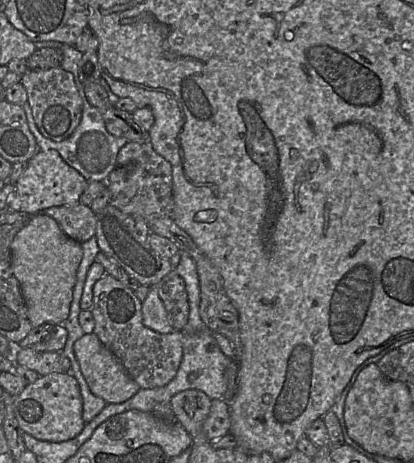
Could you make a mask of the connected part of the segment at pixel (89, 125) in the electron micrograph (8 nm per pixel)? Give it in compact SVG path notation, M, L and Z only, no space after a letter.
M43 41L43 42L34 42L36 47L52 47L56 49L60 49L63 53L63 61L60 67L68 72L71 72L74 77L75 84L77 86L79 95L83 101L82 108L82 117L79 125L75 129L75 131L65 140L63 141L53 141L46 137L44 137L39 131L33 115L32 110L29 103L26 101L22 106L25 111L27 123L31 133L33 134L37 145L40 150L48 150L53 149L56 150L60 156L64 159L64 161L77 170L88 182L103 182L106 181L109 174L115 167L116 159L119 150L129 142L125 138L115 137L110 134L103 120L103 116L101 112L90 102L87 100L83 84L80 81L79 71L80 71L80 61L82 59L82 52L78 51L74 46L70 46L64 43L60 43L57 41Z

